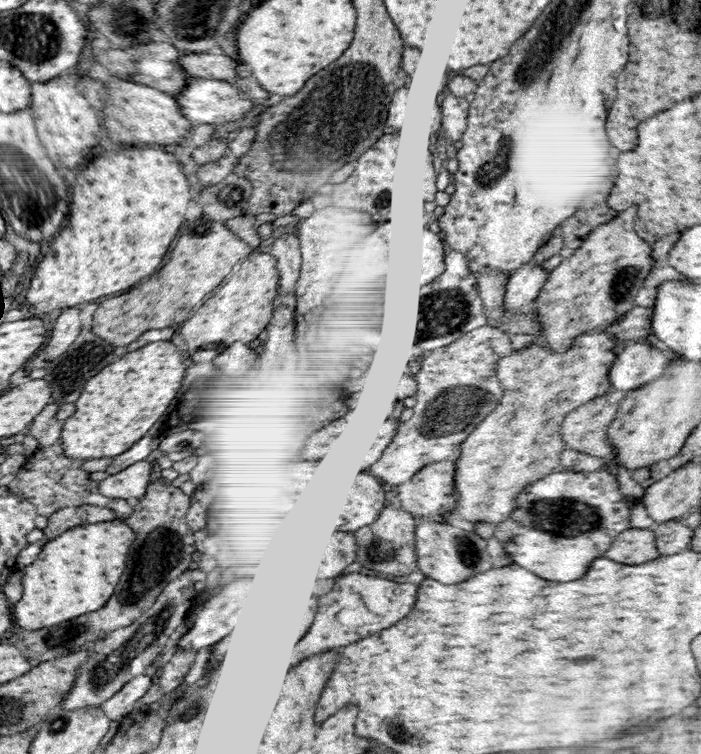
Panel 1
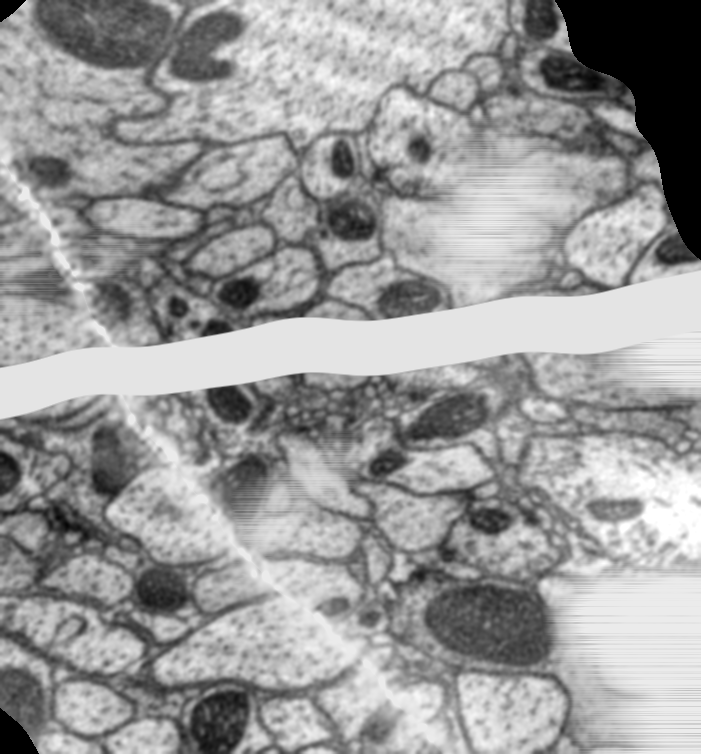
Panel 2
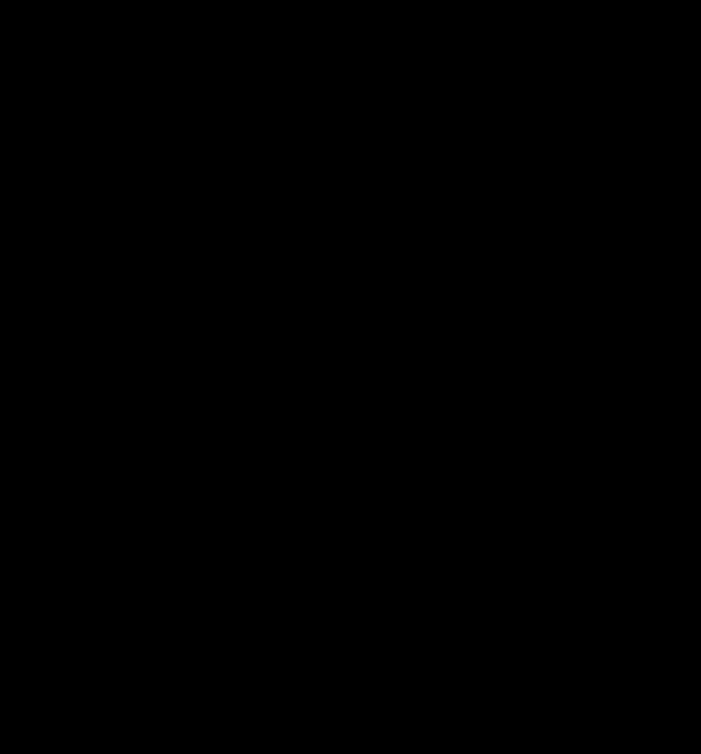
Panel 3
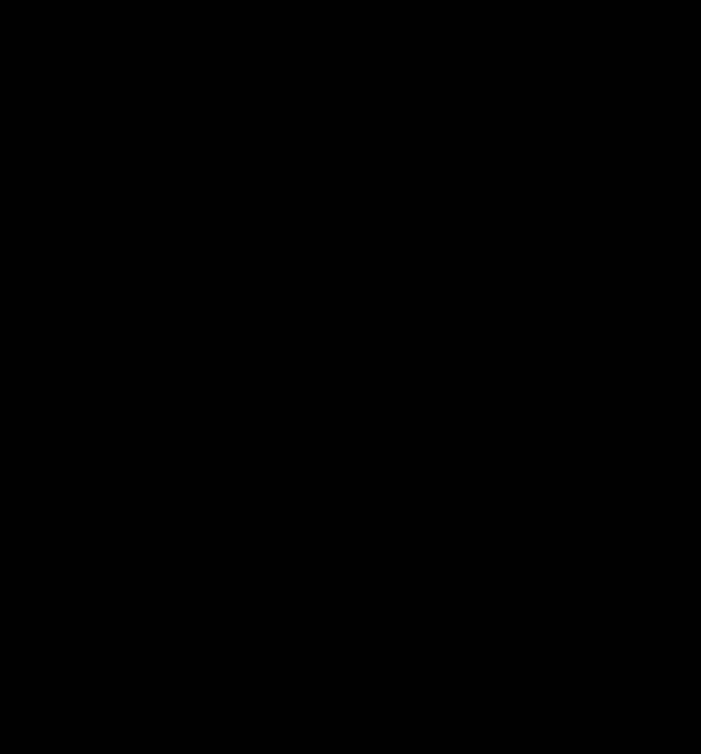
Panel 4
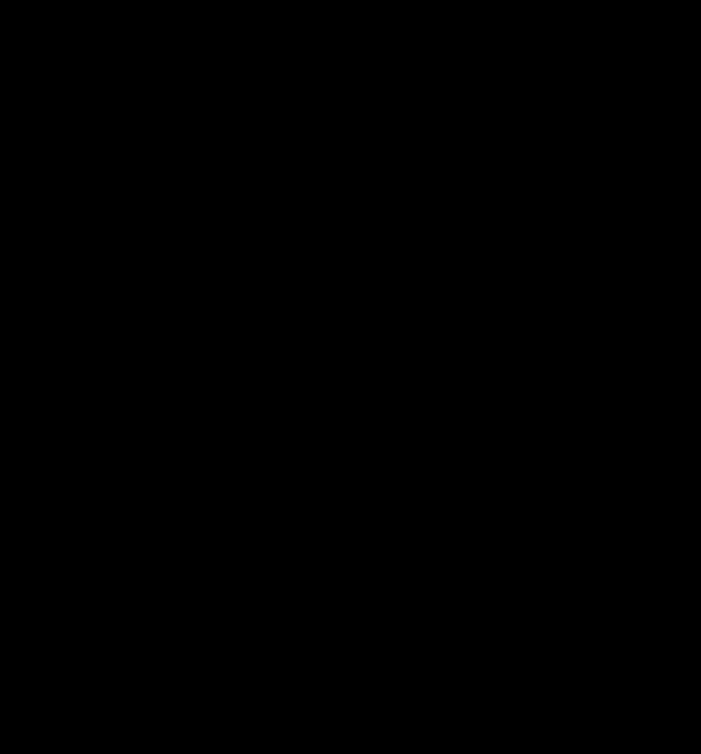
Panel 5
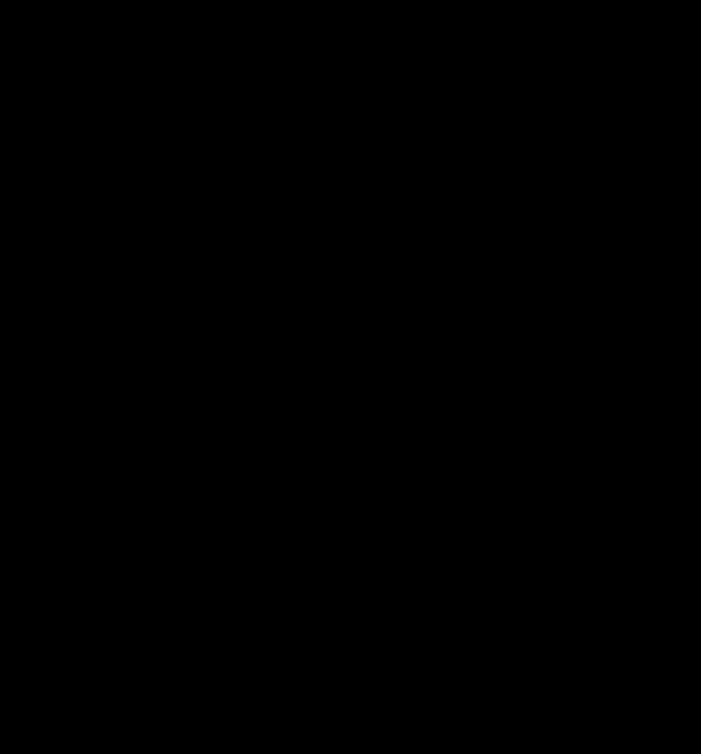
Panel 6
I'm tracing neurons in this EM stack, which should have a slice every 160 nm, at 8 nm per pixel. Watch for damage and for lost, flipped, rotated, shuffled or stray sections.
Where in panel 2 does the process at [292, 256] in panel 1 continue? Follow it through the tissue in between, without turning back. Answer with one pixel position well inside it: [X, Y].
[376, 560]

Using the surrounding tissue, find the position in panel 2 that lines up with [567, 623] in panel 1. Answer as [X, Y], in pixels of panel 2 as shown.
[365, 54]

